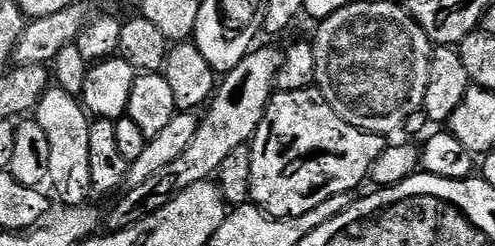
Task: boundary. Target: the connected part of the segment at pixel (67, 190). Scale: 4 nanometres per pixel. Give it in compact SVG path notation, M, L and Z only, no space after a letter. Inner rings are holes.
M51 87L41 96L41 102L37 104L35 110L35 119L39 127L43 127L47 134L47 143L51 146L51 167L49 168L48 184L53 185L52 192L57 192L56 200L62 206L84 205L90 200L93 193L93 184L91 183L91 135L89 127L91 124L90 114L85 112L85 106L80 100L72 97L65 89Z

